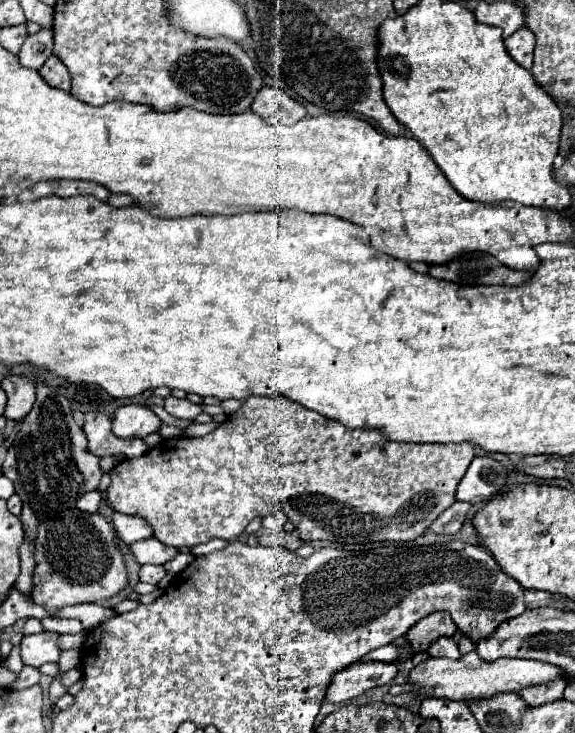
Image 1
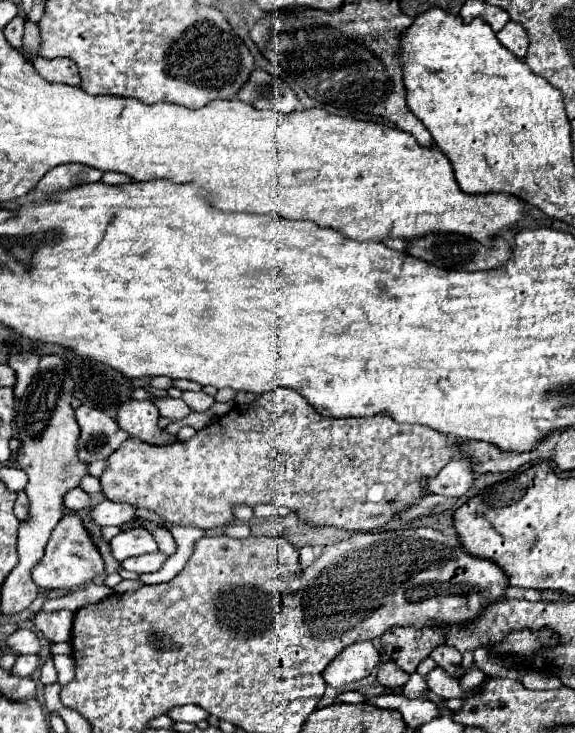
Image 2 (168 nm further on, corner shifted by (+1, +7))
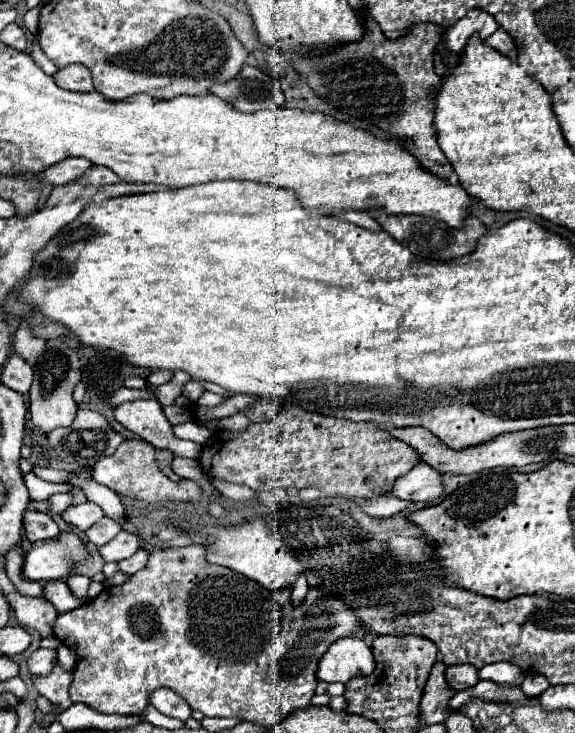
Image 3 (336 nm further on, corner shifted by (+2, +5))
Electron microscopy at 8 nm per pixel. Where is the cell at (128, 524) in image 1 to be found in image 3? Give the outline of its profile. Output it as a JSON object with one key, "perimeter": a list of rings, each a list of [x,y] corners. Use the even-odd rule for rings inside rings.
{"perimeter":[[[84,502],[84,504],[72,504],[72,506],[68,506],[68,510],[62,514],[62,518],[68,522],[68,524],[72,524],[72,526],[76,526],[76,528],[80,528],[80,530],[88,530],[92,524],[96,524],[100,518],[104,516],[104,512],[102,512],[102,508],[100,506],[96,506],[96,504],[92,504],[92,502]]]}

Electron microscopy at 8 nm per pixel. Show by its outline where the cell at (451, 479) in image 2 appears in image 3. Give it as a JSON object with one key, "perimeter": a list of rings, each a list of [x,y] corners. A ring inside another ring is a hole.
{"perimeter":[[[424,462],[416,464],[408,474],[396,478],[396,482],[390,488],[390,496],[408,502],[436,500],[442,496],[442,492],[444,492],[442,474],[430,470],[430,466],[426,466]]]}

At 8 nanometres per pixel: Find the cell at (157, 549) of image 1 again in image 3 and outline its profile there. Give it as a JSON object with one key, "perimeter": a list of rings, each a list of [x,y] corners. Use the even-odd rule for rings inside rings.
{"perimeter":[[[122,530],[118,532],[108,544],[100,546],[98,552],[106,562],[118,562],[122,558],[130,558],[132,554],[136,554],[140,550],[140,538]]]}

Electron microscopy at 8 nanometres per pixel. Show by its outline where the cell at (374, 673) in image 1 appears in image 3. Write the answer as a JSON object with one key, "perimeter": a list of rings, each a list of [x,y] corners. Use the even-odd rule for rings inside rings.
{"perimeter":[[[340,638],[332,642],[318,662],[316,676],[324,682],[348,682],[356,674],[370,674],[374,656],[362,638]]]}

